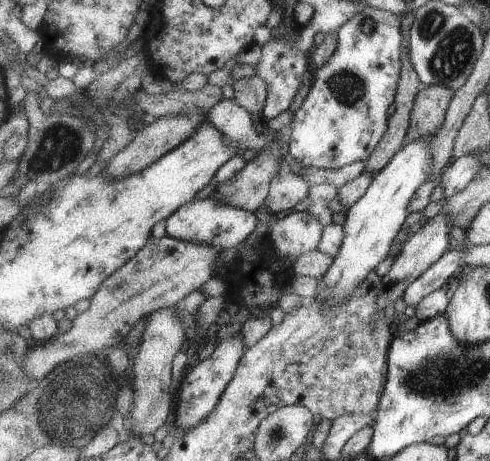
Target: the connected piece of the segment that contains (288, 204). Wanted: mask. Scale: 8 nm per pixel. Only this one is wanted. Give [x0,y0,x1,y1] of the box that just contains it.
[265,171,311,218]

